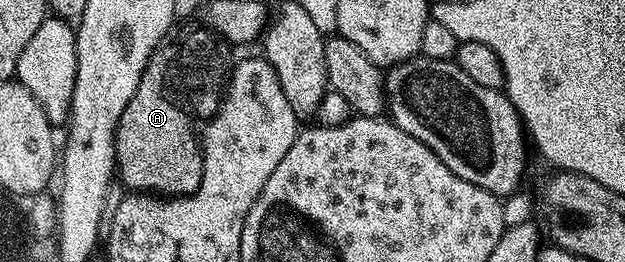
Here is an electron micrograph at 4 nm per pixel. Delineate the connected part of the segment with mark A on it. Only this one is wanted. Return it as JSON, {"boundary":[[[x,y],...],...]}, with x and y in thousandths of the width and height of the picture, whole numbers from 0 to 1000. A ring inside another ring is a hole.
{"boundary":[[[318,103],[320,111],[307,111],[302,126],[290,134],[283,156],[269,149],[258,168],[254,187],[248,187],[240,210],[240,225],[234,240],[234,256],[227,271],[227,302],[221,302],[221,347],[214,347],[214,363],[208,378],[208,393],[202,393],[202,424],[195,424],[195,454],[186,489],[186,660],[189,691],[205,718],[205,729],[216,729],[224,744],[267,744],[269,752],[301,752],[306,737],[314,737],[317,714],[323,698],[323,653],[326,649],[326,576],[322,542],[317,534],[317,508],[307,496],[307,462],[301,447],[326,447],[325,454],[338,454],[344,447],[347,416],[352,408],[354,374],[346,370],[344,324],[357,328],[366,305],[368,267],[373,260],[373,221],[365,221],[368,176],[363,156],[346,137],[338,111],[331,103]]]}

